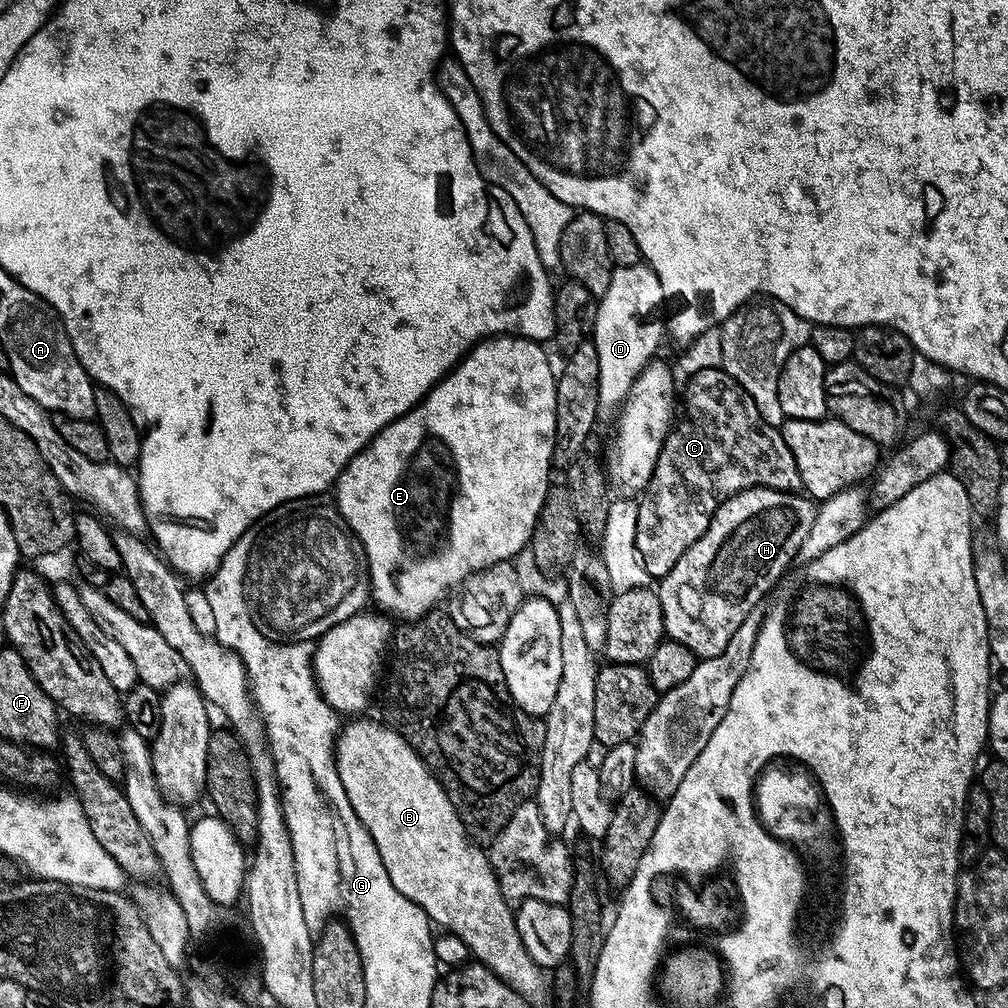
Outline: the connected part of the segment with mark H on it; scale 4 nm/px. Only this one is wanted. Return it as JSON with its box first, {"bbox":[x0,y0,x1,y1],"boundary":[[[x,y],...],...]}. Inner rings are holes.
{"bbox":[658,488,818,660],"boundary":[[[744,488],[734,494],[712,515],[710,526],[658,585],[664,635],[669,641],[688,647],[700,660],[714,658],[726,650],[726,642],[734,638],[734,630],[746,622],[749,614],[761,607],[760,599],[780,580],[780,575],[794,564],[798,550],[810,534],[810,526],[818,511],[807,495],[779,492],[773,488]]]}

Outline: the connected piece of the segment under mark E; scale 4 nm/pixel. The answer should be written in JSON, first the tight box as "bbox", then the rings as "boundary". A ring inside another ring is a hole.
{"bbox":[334,336,557,622],"boundary":[[[493,336],[489,339],[480,341],[423,400],[420,401],[416,407],[411,408],[405,416],[400,416],[394,422],[390,422],[380,433],[372,439],[369,444],[358,453],[351,462],[344,468],[343,474],[340,479],[336,481],[334,485],[334,493],[336,492],[336,501],[334,501],[335,507],[338,509],[340,519],[346,525],[349,532],[356,537],[359,547],[362,549],[363,559],[366,561],[366,579],[370,585],[370,600],[373,605],[381,613],[387,614],[389,617],[397,618],[401,621],[407,622],[410,620],[416,620],[420,616],[425,616],[427,612],[433,611],[437,607],[436,604],[440,599],[443,601],[445,597],[449,595],[453,590],[459,589],[460,585],[464,583],[470,574],[474,574],[478,570],[483,568],[489,568],[495,564],[503,564],[511,561],[515,558],[520,551],[529,547],[532,539],[532,531],[534,526],[538,522],[538,514],[542,510],[542,502],[546,498],[550,487],[550,481],[548,481],[548,475],[554,472],[554,465],[552,462],[552,455],[554,454],[554,434],[556,433],[556,377],[557,373],[552,372],[552,364],[548,361],[548,356],[543,352],[541,345],[534,340],[526,340],[522,336]]]}

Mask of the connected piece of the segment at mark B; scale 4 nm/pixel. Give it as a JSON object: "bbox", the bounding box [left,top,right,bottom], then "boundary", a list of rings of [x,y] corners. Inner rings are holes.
{"bbox":[334,718,549,1006],"boundary":[[[364,718],[349,719],[352,721],[350,721],[345,728],[343,725],[343,727],[339,729],[338,735],[334,741],[336,769],[338,770],[338,778],[342,778],[342,790],[346,790],[346,798],[350,798],[350,806],[354,806],[354,814],[358,814],[362,826],[366,826],[366,830],[374,842],[374,846],[382,858],[382,866],[386,866],[386,874],[390,874],[390,882],[394,882],[394,890],[398,890],[398,894],[406,894],[406,898],[410,898],[410,902],[417,904],[420,909],[426,913],[433,925],[440,927],[441,924],[441,926],[444,927],[441,929],[443,929],[445,933],[462,938],[462,942],[466,942],[469,953],[471,953],[479,963],[487,966],[498,979],[509,984],[523,1000],[528,1001],[529,1005],[536,1006],[536,1004],[542,1003],[544,999],[549,999],[549,977],[546,975],[545,969],[539,968],[534,962],[534,958],[530,958],[530,954],[526,954],[526,946],[522,946],[522,938],[518,934],[513,905],[504,899],[502,890],[498,886],[498,878],[494,874],[492,865],[488,863],[487,851],[485,851],[481,845],[470,839],[468,831],[462,826],[462,822],[450,802],[450,798],[444,792],[444,788],[436,781],[436,777],[433,776],[432,771],[425,766],[423,758],[405,742],[404,737],[387,723],[381,722],[381,724],[379,724],[376,720],[360,719]]]}

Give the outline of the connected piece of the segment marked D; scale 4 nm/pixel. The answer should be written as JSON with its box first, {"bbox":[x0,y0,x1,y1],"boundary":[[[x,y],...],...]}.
{"bbox":[590,262,666,414],"boundary":[[[641,262],[634,266],[613,267],[612,277],[610,278],[610,286],[606,286],[606,294],[602,294],[598,298],[596,305],[596,321],[594,322],[594,330],[590,337],[590,343],[596,347],[596,353],[598,354],[598,398],[600,399],[601,413],[607,414],[607,412],[615,413],[617,409],[623,405],[624,401],[628,399],[630,393],[632,393],[632,387],[637,378],[642,374],[642,370],[647,368],[649,364],[653,363],[656,351],[660,348],[660,339],[666,336],[666,324],[663,319],[659,320],[652,311],[659,306],[660,303],[665,303],[666,297],[662,290],[662,282],[658,282],[658,274],[654,274],[654,270],[649,268],[647,264]]]}

